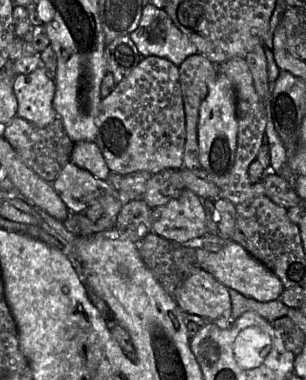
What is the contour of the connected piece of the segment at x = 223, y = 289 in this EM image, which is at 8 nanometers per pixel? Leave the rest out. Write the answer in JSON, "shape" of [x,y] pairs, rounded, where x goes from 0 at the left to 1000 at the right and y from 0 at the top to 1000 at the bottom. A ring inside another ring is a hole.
{"shape":[[[660,708],[608,732],[575,763],[569,789],[605,826],[641,826],[676,842],[755,829],[745,755]]]}

